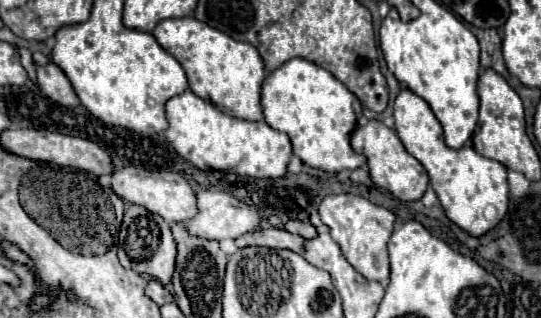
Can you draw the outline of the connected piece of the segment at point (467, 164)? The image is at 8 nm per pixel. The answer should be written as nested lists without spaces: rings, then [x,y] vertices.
[[[402,89],[398,93],[394,101],[394,119],[396,133],[406,151],[414,155],[428,171],[430,187],[436,191],[446,217],[472,237],[480,237],[496,227],[508,209],[508,169],[494,159],[478,155],[472,147],[446,147],[442,125],[438,123],[430,105],[410,89]]]

